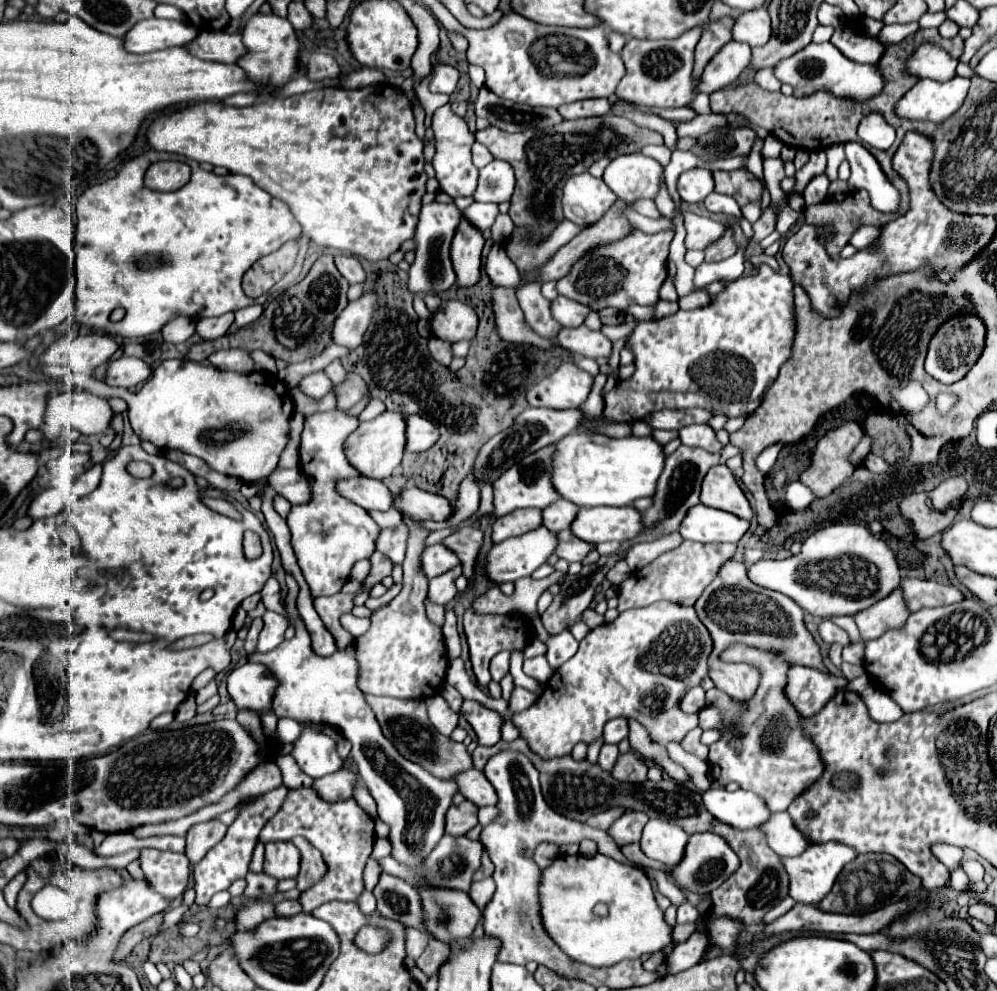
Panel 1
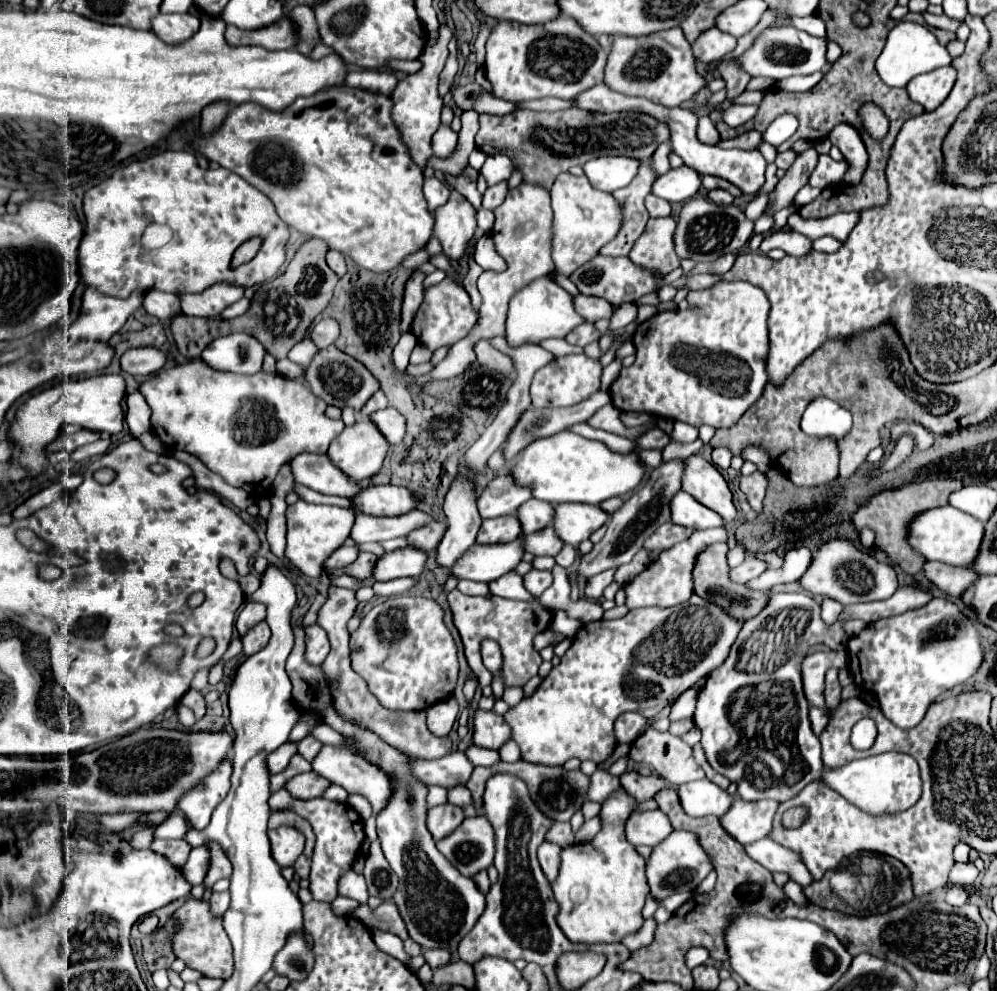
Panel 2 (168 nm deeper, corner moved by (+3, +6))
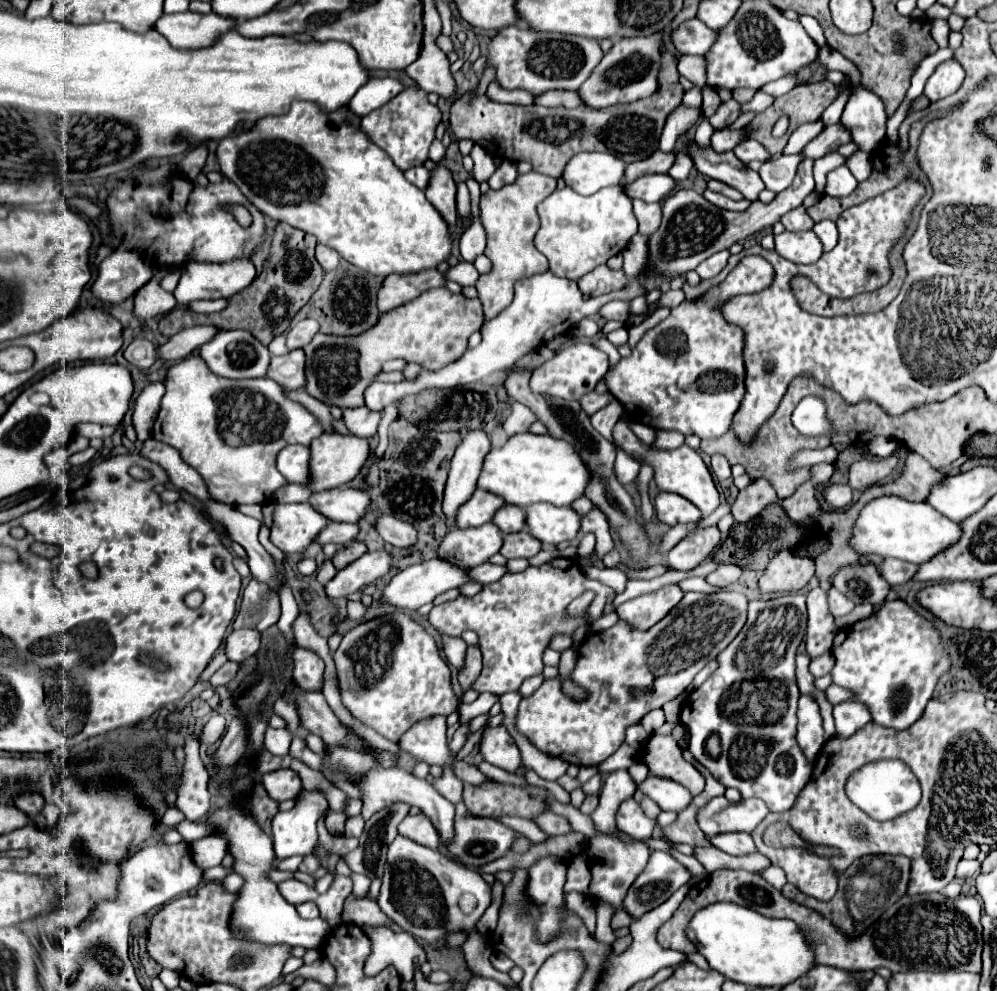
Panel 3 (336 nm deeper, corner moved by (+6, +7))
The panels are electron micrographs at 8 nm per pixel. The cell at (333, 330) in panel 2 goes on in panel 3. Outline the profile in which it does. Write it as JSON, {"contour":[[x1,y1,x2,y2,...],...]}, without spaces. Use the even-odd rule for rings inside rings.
{"contour":[[306,318,306,320,300,320,296,326,292,326,288,332,286,332,286,346,290,350,294,348,304,348,308,344,308,340,312,340,312,336,318,332,318,324,316,320,312,318]]}

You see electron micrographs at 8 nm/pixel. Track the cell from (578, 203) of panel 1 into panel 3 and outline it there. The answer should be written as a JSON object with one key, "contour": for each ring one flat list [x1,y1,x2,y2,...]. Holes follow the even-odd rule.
{"contour":[[620,186,602,188,592,196,580,196,568,188,554,190,552,196,538,206,538,216,540,230,536,234,536,248,548,258,552,272,568,276,570,280,578,280,596,266,606,264,606,260,620,254,638,232,632,200,620,192]]}

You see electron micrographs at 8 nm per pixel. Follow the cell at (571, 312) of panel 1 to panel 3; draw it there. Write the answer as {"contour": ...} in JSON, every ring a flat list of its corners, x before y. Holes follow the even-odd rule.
{"contour":[[612,300,600,308,600,316,606,320,620,320,626,322,630,316,630,302,622,300]]}

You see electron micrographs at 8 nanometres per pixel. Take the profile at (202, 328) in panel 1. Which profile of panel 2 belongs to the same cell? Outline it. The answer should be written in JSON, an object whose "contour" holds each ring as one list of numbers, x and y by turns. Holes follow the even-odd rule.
{"contour":[[213,285,211,289,207,289,207,293,181,297,181,311,189,317,213,319,219,317,225,307,239,301,243,293,245,289,239,289,235,285]]}

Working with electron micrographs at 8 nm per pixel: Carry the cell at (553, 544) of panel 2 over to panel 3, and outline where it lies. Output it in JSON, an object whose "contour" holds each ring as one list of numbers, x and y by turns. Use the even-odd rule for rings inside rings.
{"contour":[[520,530,516,534,506,534,504,536,504,544,500,548,500,554,504,558,532,558,534,554,540,552,540,542,532,540,532,536,528,536,528,532]]}

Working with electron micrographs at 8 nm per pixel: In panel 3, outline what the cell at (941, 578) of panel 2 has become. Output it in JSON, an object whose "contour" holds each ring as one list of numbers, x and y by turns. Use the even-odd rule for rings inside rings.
{"contour":[[886,558,882,560,880,564,874,564,880,572,880,576,890,584,890,586,896,586,896,584,906,584,908,580,912,580,912,576,916,574,916,564,908,564,908,562,900,562,900,560,892,560,892,558]]}

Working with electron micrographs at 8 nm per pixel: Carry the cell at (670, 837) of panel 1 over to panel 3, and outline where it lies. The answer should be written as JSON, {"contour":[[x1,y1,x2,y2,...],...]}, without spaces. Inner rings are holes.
{"contour":[[628,798,620,804,618,814,616,814,616,826,630,834,636,840,646,840,652,836,652,828,654,828,654,820,650,820,648,816,644,816,640,804,634,798]]}

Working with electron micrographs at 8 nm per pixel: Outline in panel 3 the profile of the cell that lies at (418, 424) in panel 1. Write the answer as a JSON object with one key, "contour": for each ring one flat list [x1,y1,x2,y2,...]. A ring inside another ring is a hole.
{"contour":[[366,406,346,408,344,416,342,416,348,432,358,436,358,438,370,438,370,436,374,436,376,430,378,430,380,418,382,418,380,412,372,412]]}

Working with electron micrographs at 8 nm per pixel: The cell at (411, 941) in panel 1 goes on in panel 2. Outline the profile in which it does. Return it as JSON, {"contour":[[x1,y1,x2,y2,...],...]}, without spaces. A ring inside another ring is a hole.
{"contour":[[385,901,381,903,375,911,371,911,367,905,361,905,355,913,353,913,359,921,363,921,365,925,375,925,379,929,385,929,385,931,391,931,395,935,399,935,401,939,407,939,409,933,407,933,407,927,399,915,399,909,395,907,393,901]]}

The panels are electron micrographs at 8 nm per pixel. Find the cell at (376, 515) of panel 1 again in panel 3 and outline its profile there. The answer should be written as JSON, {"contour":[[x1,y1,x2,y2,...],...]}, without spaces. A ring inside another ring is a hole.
{"contour":[[192,354,182,362,174,364,166,376,166,394,162,398,162,406,152,428,152,436,160,442,174,446,182,460,192,466,204,480,208,494,214,500,222,500,232,506,240,504,260,504,272,500,274,492,288,482,280,476,276,468,276,452,288,444,304,444,322,434,322,426,302,404,286,398,280,386,270,378,254,378,254,380,228,380,214,376,206,362]]}

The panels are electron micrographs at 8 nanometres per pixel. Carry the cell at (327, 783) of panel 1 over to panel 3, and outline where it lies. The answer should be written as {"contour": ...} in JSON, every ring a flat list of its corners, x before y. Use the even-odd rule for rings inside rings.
{"contour":[[274,770,262,776,262,784,268,792,268,796,276,802,284,802,296,796,296,792,300,792,302,782,296,776,296,772,292,770]]}

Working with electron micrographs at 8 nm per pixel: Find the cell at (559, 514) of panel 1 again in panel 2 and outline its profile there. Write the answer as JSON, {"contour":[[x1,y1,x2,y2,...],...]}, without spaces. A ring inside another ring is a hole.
{"contour":[[541,499,525,501,517,511,517,517,523,525,523,533,535,533,539,529,545,529,547,525,553,523,553,515,555,515,553,505]]}

